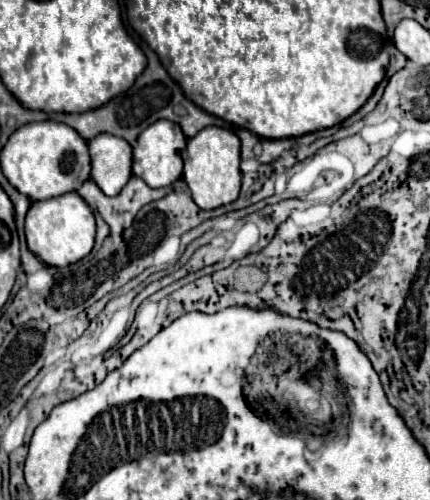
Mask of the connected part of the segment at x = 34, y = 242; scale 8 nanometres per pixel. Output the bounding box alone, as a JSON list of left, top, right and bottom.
[25,192,95,266]

